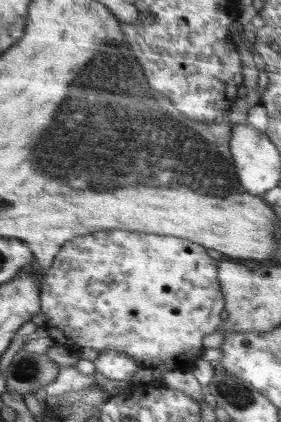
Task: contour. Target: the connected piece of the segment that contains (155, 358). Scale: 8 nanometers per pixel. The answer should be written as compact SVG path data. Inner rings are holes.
M125 230L98 231L91 235L78 236L63 244L59 253L54 257L51 266L45 270L41 283L39 322L63 348L78 352L82 348L91 348L97 351L115 350L129 356L139 366L146 368L159 368L167 370L186 370L199 359L203 347L203 336L211 334L219 328L222 318L221 312L225 308L223 290L219 288L218 264L219 261L209 257L205 247L192 241L176 236L153 235L150 233L137 233Z

